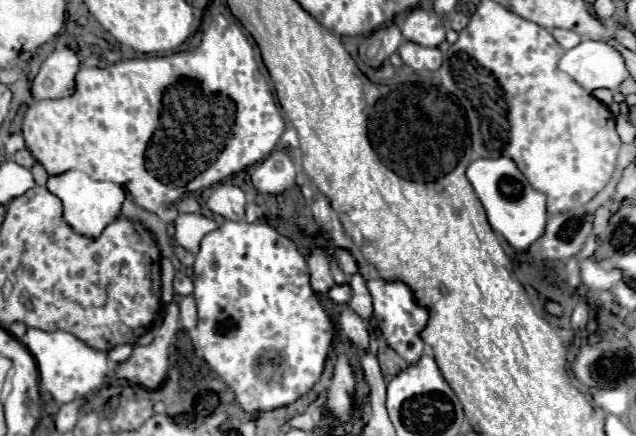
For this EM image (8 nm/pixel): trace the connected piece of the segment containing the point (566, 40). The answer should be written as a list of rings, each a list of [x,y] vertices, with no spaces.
[[[553,29],[551,35],[561,43],[563,49],[571,49],[571,47],[575,47],[575,45],[581,43],[581,37],[577,33],[569,31],[569,29]]]

